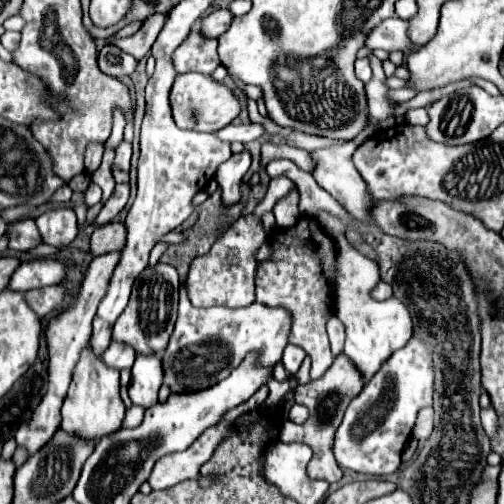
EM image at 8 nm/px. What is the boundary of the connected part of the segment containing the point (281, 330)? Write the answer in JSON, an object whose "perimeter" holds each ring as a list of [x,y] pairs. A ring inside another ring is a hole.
{"perimeter":[[[182,284],[182,286],[180,286],[180,308],[178,308],[176,328],[174,328],[174,334],[172,334],[172,338],[170,338],[168,348],[162,352],[164,386],[170,388],[170,394],[184,394],[184,392],[194,392],[194,390],[206,390],[206,388],[218,384],[220,380],[224,380],[236,366],[242,364],[242,360],[244,360],[250,352],[256,352],[256,354],[260,356],[260,364],[262,364],[262,366],[274,366],[274,364],[282,358],[282,352],[284,352],[284,348],[286,348],[286,344],[288,344],[288,332],[290,332],[290,314],[288,314],[284,308],[268,308],[268,306],[260,306],[260,304],[256,304],[256,302],[250,304],[250,306],[246,306],[246,308],[236,308],[236,310],[232,310],[232,308],[196,308],[196,306],[190,304],[190,300],[188,300],[188,296],[186,296],[186,288],[184,288],[184,284]]]}

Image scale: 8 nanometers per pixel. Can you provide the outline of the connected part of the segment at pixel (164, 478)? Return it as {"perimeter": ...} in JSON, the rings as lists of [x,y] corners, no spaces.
{"perimeter":[[[220,422],[216,426],[210,426],[210,430],[204,430],[204,434],[198,436],[198,442],[194,442],[184,452],[170,454],[168,458],[158,460],[150,478],[148,478],[148,484],[152,486],[152,490],[172,488],[174,484],[180,484],[184,480],[198,478],[200,466],[206,460],[210,460],[214,448],[230,432],[230,426],[234,426],[234,424]]]}

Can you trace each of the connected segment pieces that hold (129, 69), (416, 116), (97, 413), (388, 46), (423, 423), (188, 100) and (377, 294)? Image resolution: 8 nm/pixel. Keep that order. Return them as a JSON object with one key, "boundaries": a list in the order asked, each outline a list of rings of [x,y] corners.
{"boundaries":[[[[106,44],[102,50],[100,50],[100,58],[98,58],[98,64],[100,64],[100,70],[108,76],[114,76],[114,78],[122,78],[122,76],[130,76],[136,66],[138,66],[138,60],[126,52],[122,52],[120,48],[112,46],[112,44]]],[[[426,108],[408,110],[404,118],[406,118],[406,122],[408,122],[408,124],[420,124],[420,126],[426,126],[426,122],[430,120],[430,118],[428,118],[428,110],[426,110]]],[[[86,348],[82,352],[80,362],[74,368],[72,384],[62,406],[62,430],[86,442],[98,442],[104,436],[118,432],[126,416],[118,384],[120,384],[120,372],[104,366],[104,362],[94,354],[90,354],[90,350]]],[[[390,18],[386,22],[382,22],[380,26],[376,26],[370,36],[366,38],[366,46],[376,50],[388,50],[388,52],[406,52],[412,50],[414,44],[410,44],[410,36],[408,36],[408,22],[400,20],[400,18]]],[[[418,414],[412,436],[418,440],[428,440],[432,430],[434,430],[434,414]]],[[[180,74],[174,80],[170,90],[170,106],[174,122],[182,130],[196,130],[196,132],[216,132],[228,126],[234,118],[238,118],[242,104],[240,98],[222,82],[216,82],[212,76],[204,74]]],[[[378,282],[375,288],[372,290],[372,298],[374,300],[386,300],[386,298],[390,298],[392,296],[392,286],[388,284],[388,282]]]]}

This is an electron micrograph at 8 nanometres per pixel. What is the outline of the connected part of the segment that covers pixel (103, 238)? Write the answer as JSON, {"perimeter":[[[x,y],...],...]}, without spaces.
{"perimeter":[[[108,222],[106,226],[100,226],[92,234],[92,244],[90,250],[94,256],[112,252],[122,248],[126,242],[126,224],[124,222]]]}

